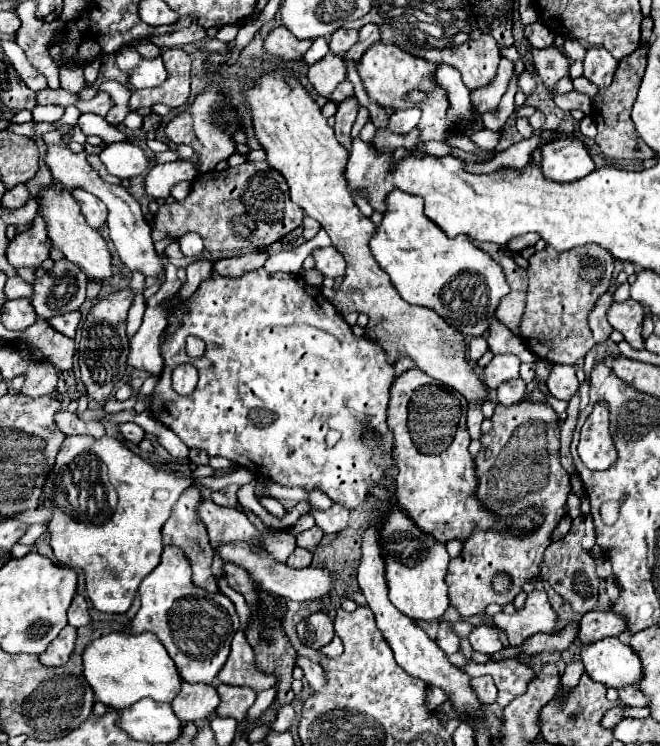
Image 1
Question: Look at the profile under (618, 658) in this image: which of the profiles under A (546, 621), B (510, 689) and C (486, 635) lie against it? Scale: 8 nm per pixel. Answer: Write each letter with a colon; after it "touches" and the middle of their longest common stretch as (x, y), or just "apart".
A: apart
B: apart
C: apart

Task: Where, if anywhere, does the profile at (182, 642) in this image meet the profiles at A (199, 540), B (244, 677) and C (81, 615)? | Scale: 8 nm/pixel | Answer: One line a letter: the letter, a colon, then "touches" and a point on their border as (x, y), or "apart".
A: touches (189, 562)
B: touches (228, 652)
C: apart

